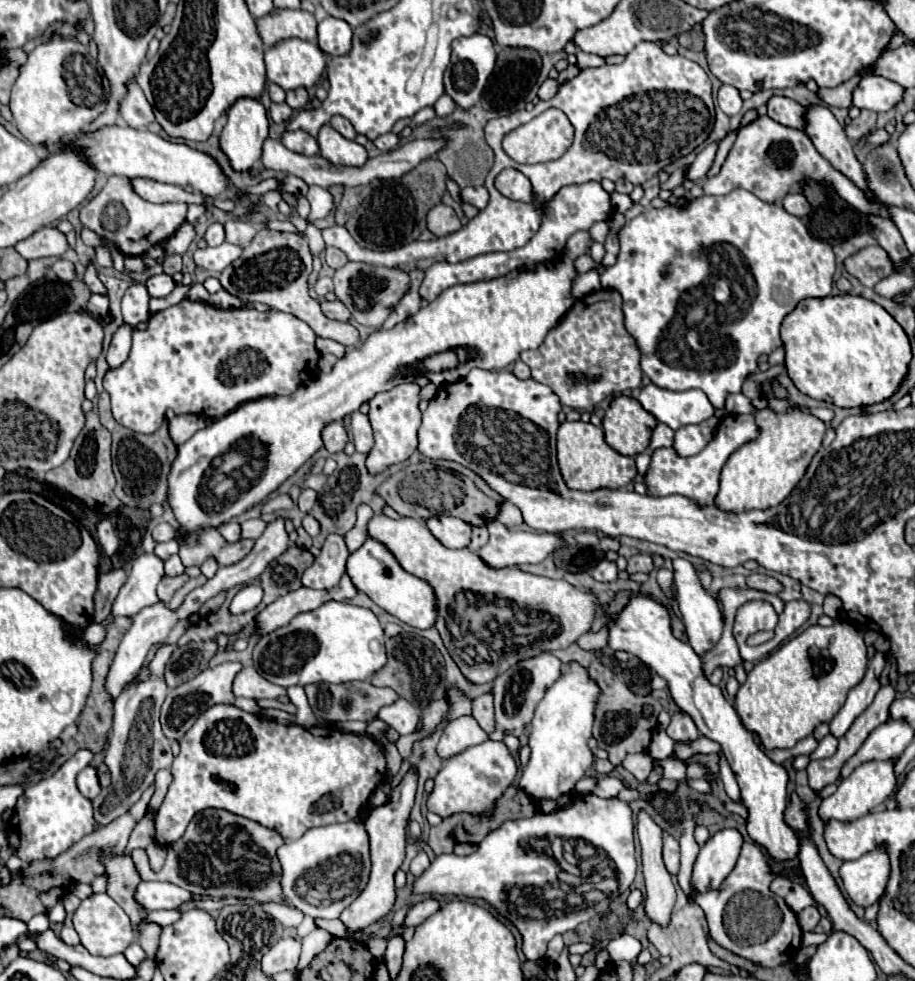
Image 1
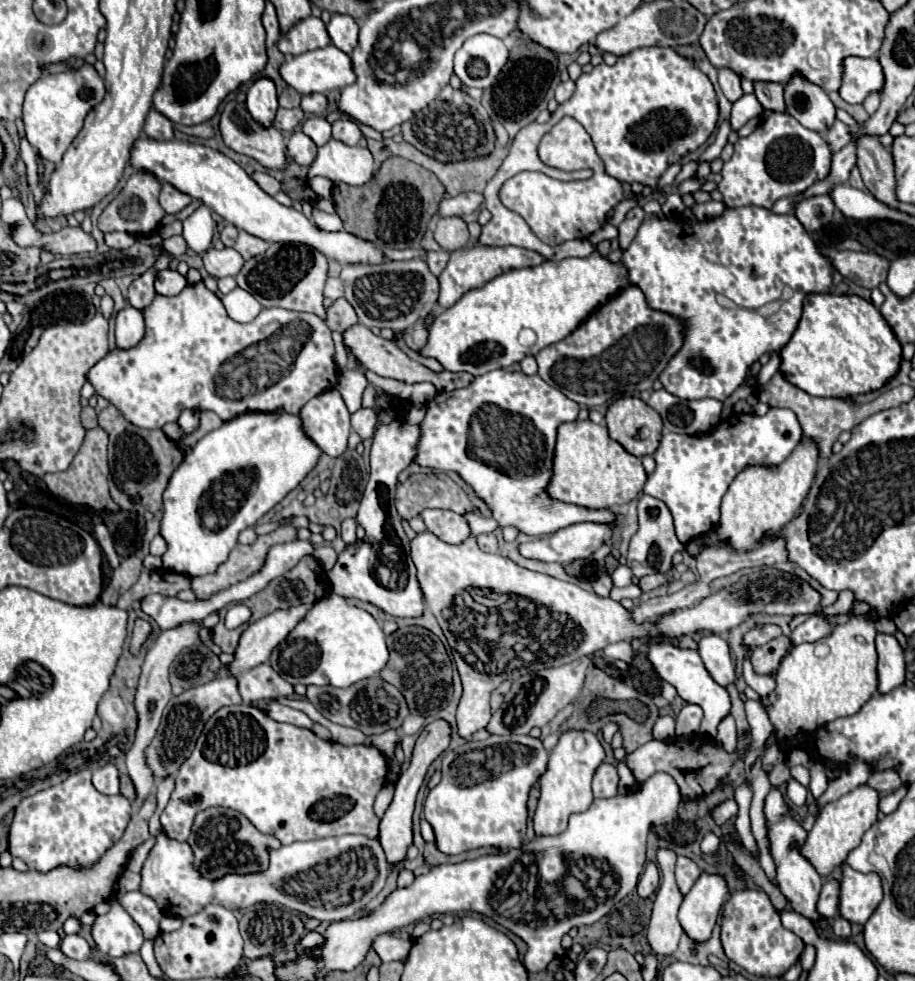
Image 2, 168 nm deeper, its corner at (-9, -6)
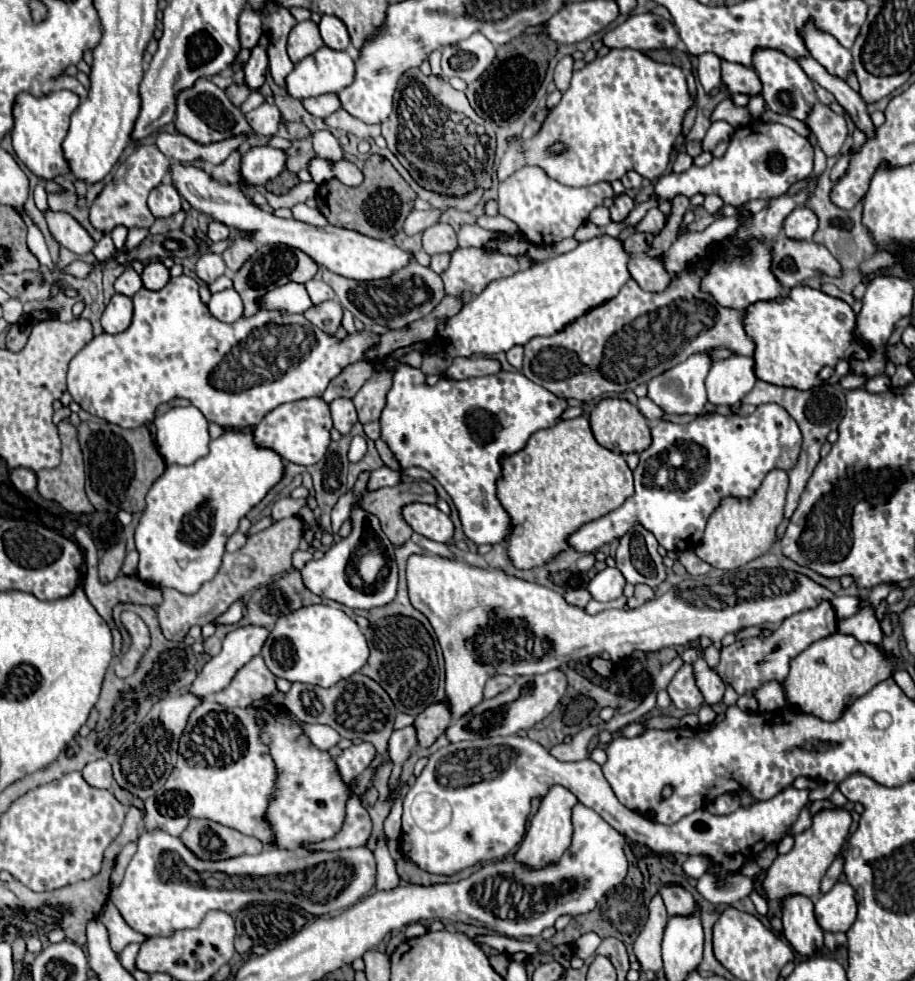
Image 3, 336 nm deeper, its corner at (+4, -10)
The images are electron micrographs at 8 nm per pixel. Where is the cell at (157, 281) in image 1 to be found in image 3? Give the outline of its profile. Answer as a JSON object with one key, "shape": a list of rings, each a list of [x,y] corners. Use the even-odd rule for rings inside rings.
{"shape":[[[149,263],[143,269],[141,279],[149,291],[161,291],[169,283],[171,277],[169,277],[169,269],[163,263]]]}

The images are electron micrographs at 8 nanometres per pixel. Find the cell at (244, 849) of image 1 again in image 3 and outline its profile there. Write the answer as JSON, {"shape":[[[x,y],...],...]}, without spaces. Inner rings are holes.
{"shape":[[[191,819],[181,833],[183,845],[199,859],[223,861],[245,853],[261,853],[263,843],[255,837],[247,837],[231,827],[209,819]]]}

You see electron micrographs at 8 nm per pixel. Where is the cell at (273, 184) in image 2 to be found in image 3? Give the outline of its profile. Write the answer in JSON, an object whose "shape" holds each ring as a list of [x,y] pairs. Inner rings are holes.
{"shape":[[[233,151],[223,163],[213,167],[211,175],[221,182],[243,183],[243,177],[241,177],[241,155],[237,151]]]}

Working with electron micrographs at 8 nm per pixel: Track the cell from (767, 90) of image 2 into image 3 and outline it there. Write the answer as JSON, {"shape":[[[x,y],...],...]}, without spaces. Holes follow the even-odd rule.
{"shape":[[[721,63],[721,71],[723,71],[723,83],[731,93],[743,93],[749,97],[761,93],[759,75],[753,69],[739,67],[737,63]]]}

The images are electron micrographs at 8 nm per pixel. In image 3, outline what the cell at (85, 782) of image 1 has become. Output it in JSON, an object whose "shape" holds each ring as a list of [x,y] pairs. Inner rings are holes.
{"shape":[[[105,759],[87,763],[87,765],[83,767],[81,775],[83,775],[83,779],[85,779],[91,787],[97,787],[97,789],[111,789],[111,785],[113,785],[111,765],[109,765]]]}

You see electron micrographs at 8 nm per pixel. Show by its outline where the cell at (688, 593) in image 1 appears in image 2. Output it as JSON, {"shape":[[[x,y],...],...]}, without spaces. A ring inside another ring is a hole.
{"shape":[[[704,635],[700,639],[698,653],[706,665],[706,671],[712,675],[712,679],[718,685],[728,687],[730,683],[734,683],[736,673],[734,673],[728,645],[722,635]]]}

